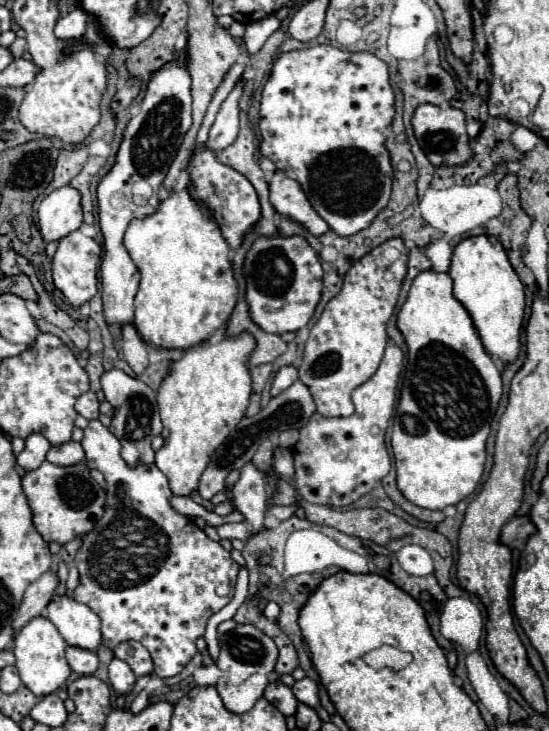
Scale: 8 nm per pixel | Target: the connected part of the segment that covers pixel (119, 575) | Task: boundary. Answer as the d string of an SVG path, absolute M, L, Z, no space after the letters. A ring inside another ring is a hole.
M92 420L84 430L82 448L86 452L86 466L100 470L106 478L106 506L104 516L84 536L76 554L74 564L80 572L80 584L76 586L72 598L90 606L102 618L102 638L106 648L116 648L126 640L142 642L154 660L154 672L162 678L176 676L198 652L196 640L204 636L204 628L212 612L222 610L232 600L238 564L230 558L228 550L210 540L188 516L178 514L170 506L170 498L174 494L168 486L168 478L156 464L138 464L134 468L126 466L120 456L120 440L98 420ZM218 584L228 584L230 592L220 596L216 592Z

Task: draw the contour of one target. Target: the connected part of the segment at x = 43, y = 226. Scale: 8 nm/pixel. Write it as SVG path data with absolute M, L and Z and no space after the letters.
M66 184L50 192L38 208L38 228L44 240L60 240L82 224L80 192Z

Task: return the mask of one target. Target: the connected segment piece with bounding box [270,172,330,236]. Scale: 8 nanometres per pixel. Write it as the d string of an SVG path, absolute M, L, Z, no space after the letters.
M274 172L270 180L270 202L278 214L302 224L314 236L322 236L330 230L330 226L310 206L298 182L286 178L282 172Z

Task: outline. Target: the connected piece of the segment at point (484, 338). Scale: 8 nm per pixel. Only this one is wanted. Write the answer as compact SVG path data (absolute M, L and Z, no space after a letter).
M482 234L462 240L454 250L448 274L454 280L454 298L468 310L484 350L504 366L516 362L522 346L520 330L524 324L526 296L498 238Z

